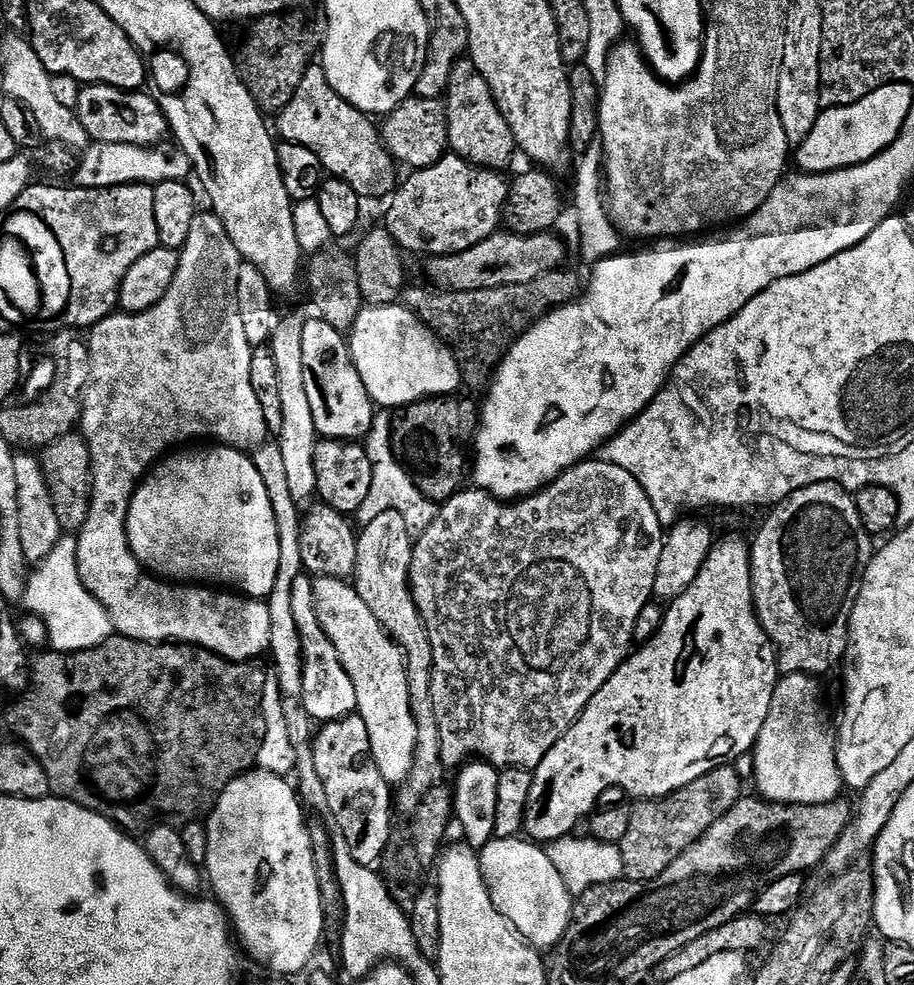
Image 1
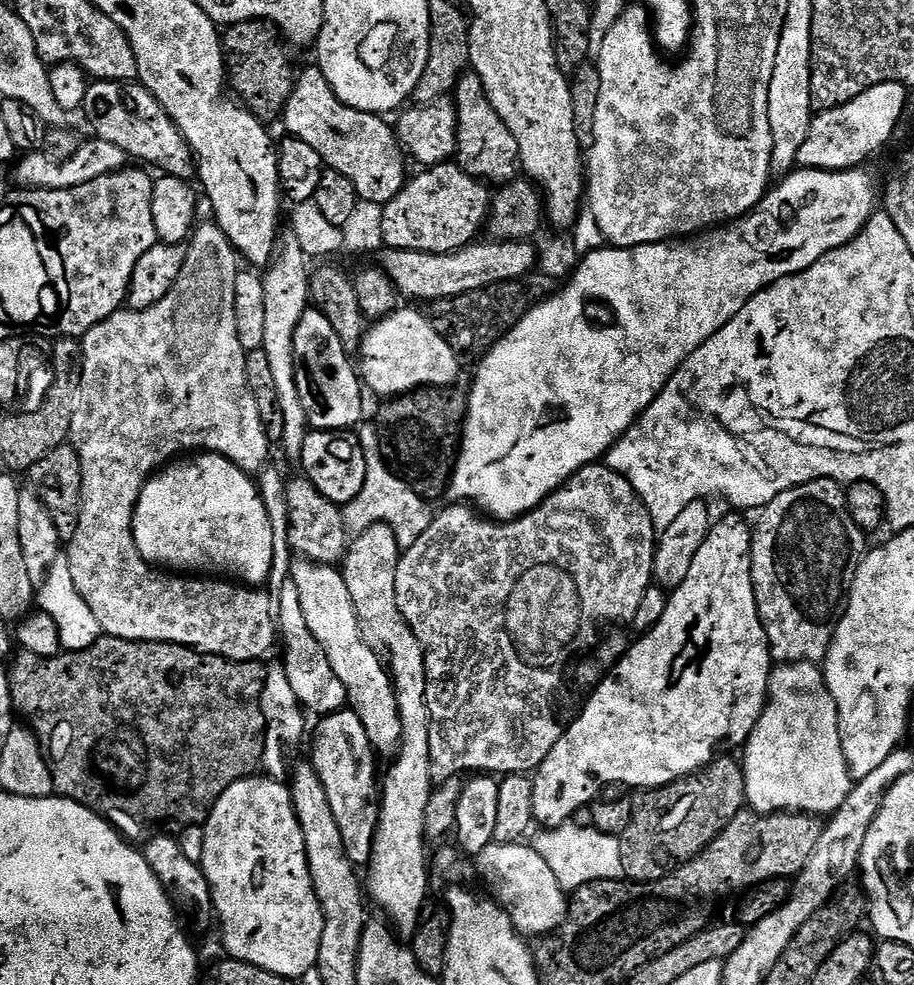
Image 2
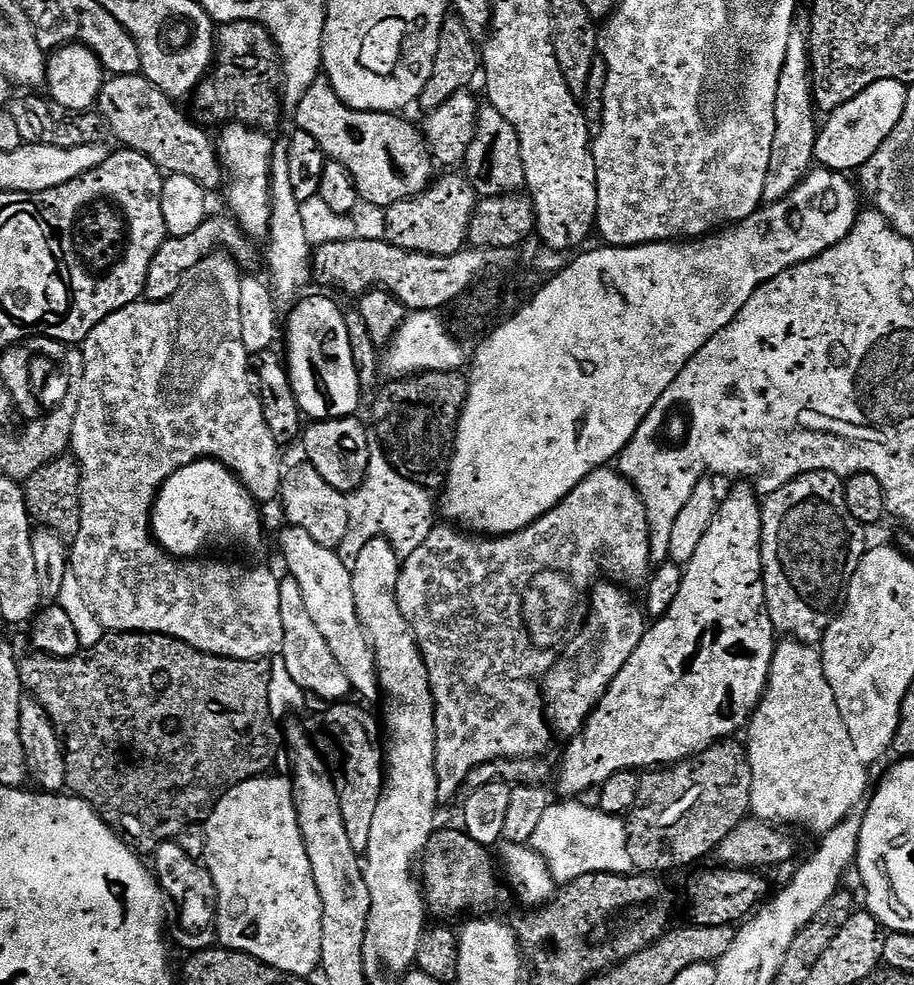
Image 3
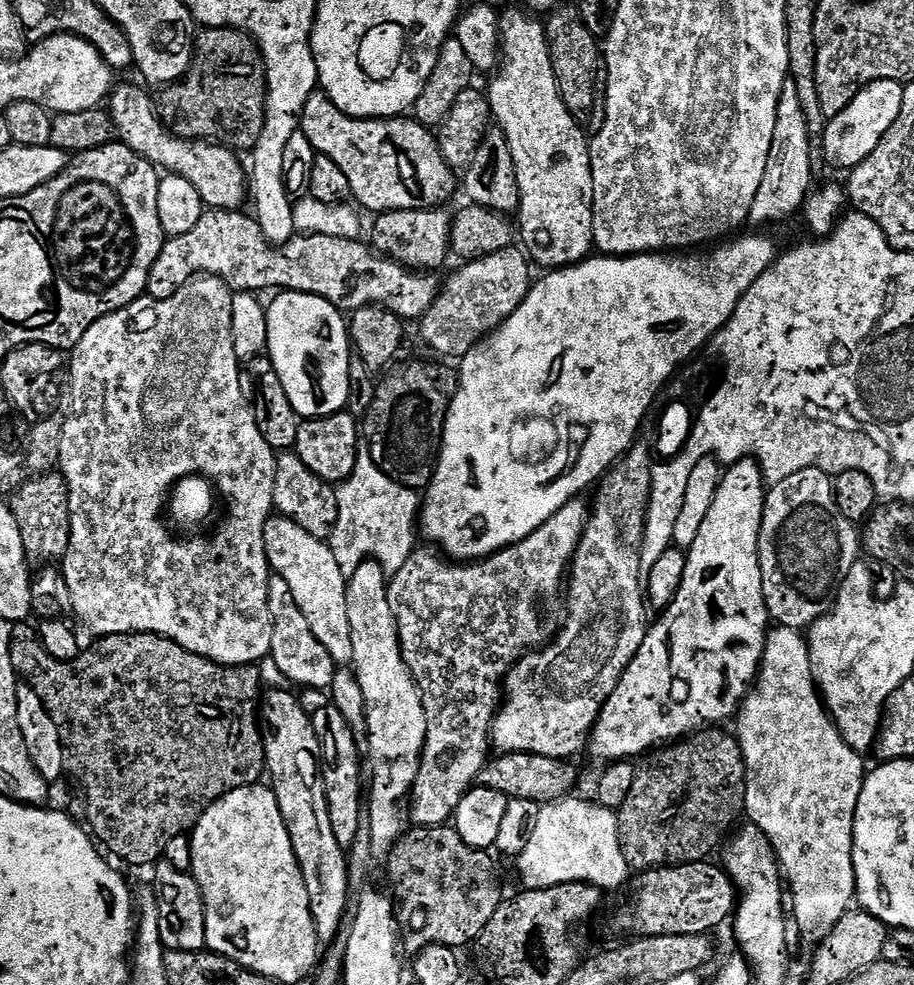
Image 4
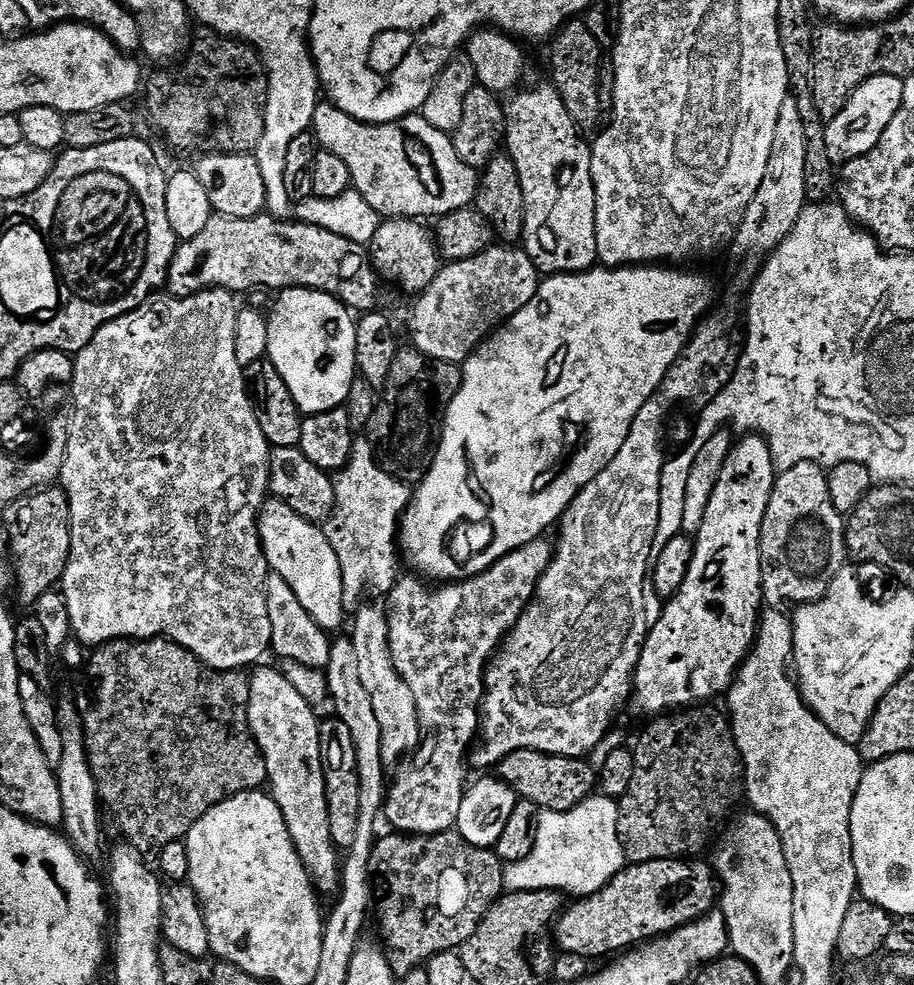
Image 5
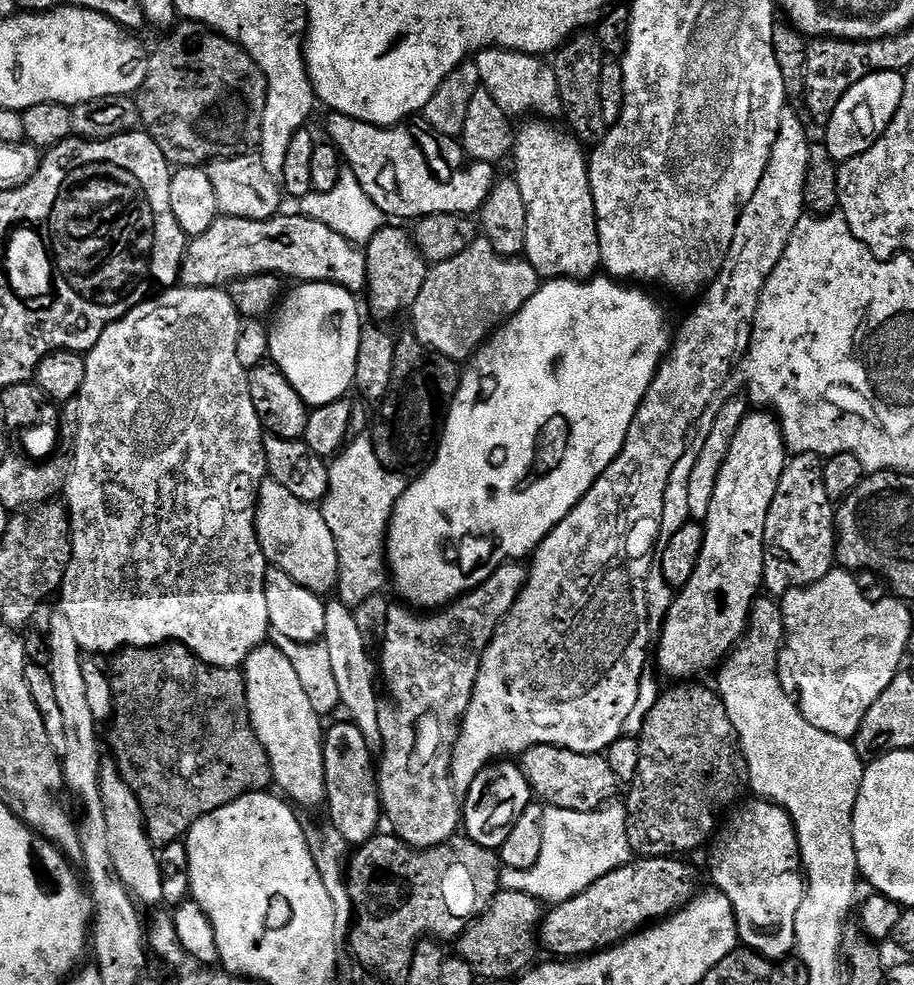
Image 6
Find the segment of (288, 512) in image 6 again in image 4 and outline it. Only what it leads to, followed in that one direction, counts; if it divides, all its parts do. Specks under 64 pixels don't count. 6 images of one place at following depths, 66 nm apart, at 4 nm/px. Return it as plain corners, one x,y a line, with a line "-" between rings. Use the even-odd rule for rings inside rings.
273,515
264,528
269,569
289,584
294,601
309,620
313,634
325,645
340,646
351,636
348,617
348,580
325,541
314,538
287,516

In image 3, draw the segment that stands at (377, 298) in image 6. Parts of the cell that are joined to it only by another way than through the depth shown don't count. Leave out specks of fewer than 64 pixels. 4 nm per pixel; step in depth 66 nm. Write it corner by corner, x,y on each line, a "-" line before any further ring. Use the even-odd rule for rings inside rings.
444,174
441,180
433,179
430,187
421,192
419,196
413,196
410,200
399,200
397,204
392,204
384,213
383,239
389,244
401,248
406,252
420,252
422,255
449,256
461,251
465,247
468,237
468,226
472,211
477,206
478,197
476,191
470,187
467,179
463,175

